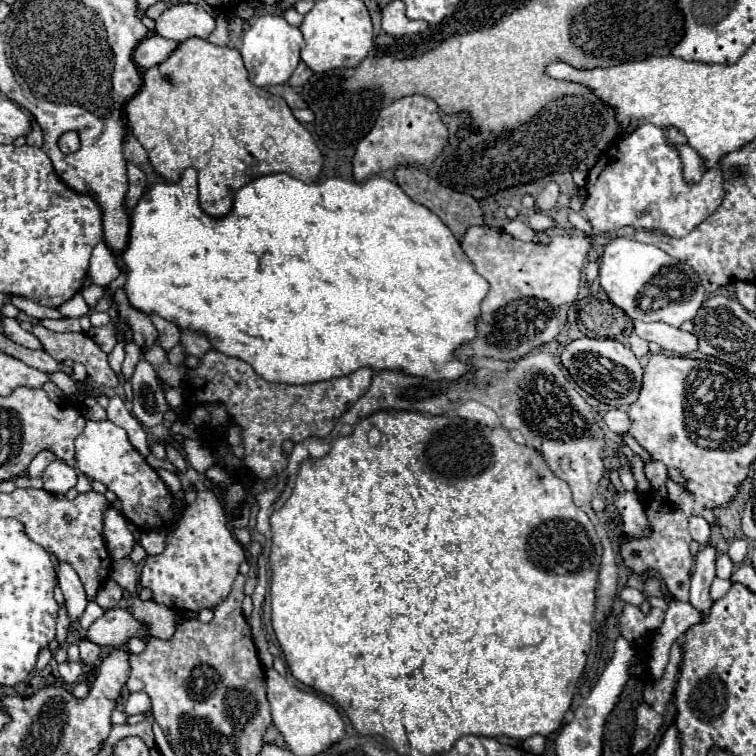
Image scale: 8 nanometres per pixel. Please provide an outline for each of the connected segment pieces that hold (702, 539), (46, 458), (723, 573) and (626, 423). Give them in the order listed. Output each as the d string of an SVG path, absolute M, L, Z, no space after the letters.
M692 515L690 517L690 535L698 543L708 543L710 541L710 525L704 517Z
M44 449L44 451L40 451L34 459L32 459L32 463L30 463L30 467L28 467L28 475L30 477L42 477L42 471L48 467L48 463L52 463L56 459L56 455L52 453L52 451L48 451L48 449Z
M724 553L724 555L718 555L718 561L716 561L716 575L718 575L720 579L730 579L732 571L734 571L732 559L730 559L726 553Z
M610 409L604 415L604 421L610 427L610 431L614 431L618 435L622 435L630 429L630 419L628 419L628 413L624 409Z

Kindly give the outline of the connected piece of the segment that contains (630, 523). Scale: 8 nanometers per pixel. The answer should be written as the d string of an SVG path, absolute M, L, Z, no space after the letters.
M634 491L616 493L614 505L620 511L626 539L640 539L640 537L650 535L648 517L646 517L646 511L644 511L644 505L642 505L638 493L634 493Z

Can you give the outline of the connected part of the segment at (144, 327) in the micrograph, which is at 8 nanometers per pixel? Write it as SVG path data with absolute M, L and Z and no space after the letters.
M118 289L116 295L114 295L116 303L118 303L118 313L130 323L130 329L132 329L132 337L134 337L134 343L140 345L140 349L146 349L150 347L156 339L158 339L158 333L156 333L156 327L152 325L150 317L138 309L134 309L130 303L128 303L128 297L124 295L124 289Z

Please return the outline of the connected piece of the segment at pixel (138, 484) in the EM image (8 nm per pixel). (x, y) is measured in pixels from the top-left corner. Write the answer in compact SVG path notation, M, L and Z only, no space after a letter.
M86 421L84 431L76 437L76 465L86 477L100 481L114 491L124 505L126 519L130 519L140 531L164 527L174 519L172 495L166 483L130 445L126 431L112 421Z

